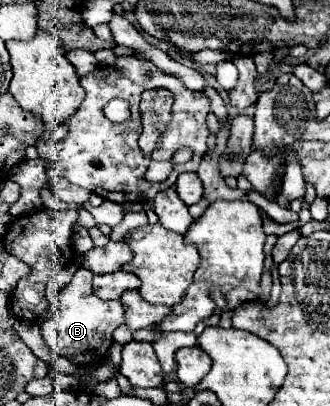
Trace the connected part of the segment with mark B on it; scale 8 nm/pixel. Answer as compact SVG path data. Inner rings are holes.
M79 268L73 278L71 284L65 286L65 290L59 292L59 308L61 314L59 318L47 318L41 324L41 334L45 338L45 342L49 344L49 348L61 356L61 358L69 358L75 364L89 364L89 362L103 362L107 358L107 350L113 344L113 330L117 326L123 324L123 306L119 300L101 300L91 292L91 280L93 280L93 272L89 272L87 268Z

